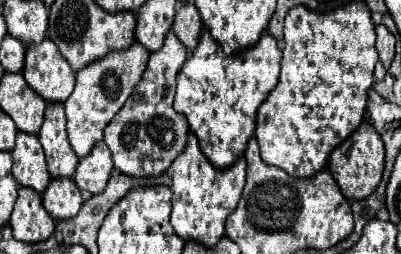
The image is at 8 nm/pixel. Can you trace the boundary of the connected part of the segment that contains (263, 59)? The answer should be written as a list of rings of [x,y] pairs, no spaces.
[[[203,31],[197,49],[189,55],[177,75],[173,109],[187,117],[189,129],[199,139],[199,147],[213,167],[227,169],[235,159],[243,157],[247,141],[255,135],[257,109],[277,85],[279,65],[281,49],[269,33],[263,33],[257,45],[225,55],[209,31]]]

